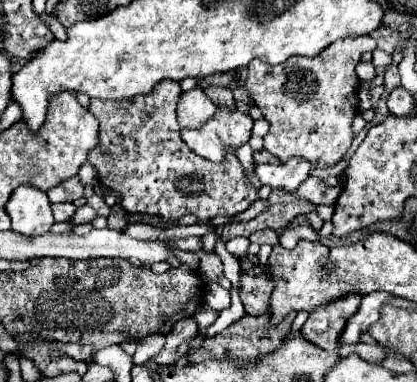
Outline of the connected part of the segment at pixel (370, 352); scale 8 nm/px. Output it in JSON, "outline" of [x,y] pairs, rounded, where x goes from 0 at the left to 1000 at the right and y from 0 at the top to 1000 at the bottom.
{"outline":[[[859,898],[859,903],[825,903],[825,908],[813,911],[811,924],[815,935],[859,929],[859,935],[868,935],[868,940],[882,945],[882,950],[911,950],[916,935],[926,929],[911,903],[873,903],[873,898]]]}

